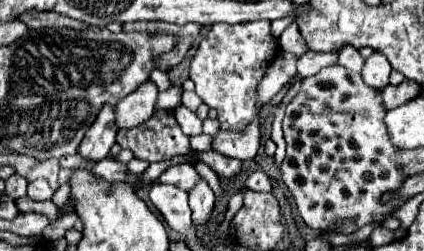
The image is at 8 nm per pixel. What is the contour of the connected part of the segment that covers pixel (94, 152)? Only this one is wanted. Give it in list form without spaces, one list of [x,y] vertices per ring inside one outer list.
[[[105,105],[99,113],[99,117],[95,119],[95,123],[89,127],[87,135],[83,137],[81,145],[79,145],[79,155],[85,161],[103,161],[111,147],[115,145],[115,135],[117,135],[117,127],[115,127],[115,107]]]

